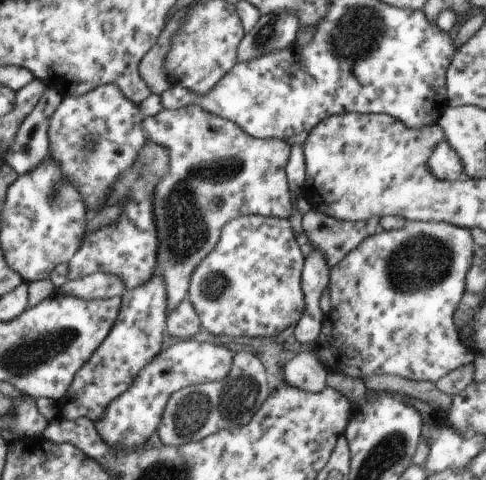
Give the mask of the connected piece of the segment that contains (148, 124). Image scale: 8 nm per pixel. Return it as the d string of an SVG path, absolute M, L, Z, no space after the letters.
M195 105L178 109L162 108L155 116L145 118L142 125L145 128L148 138L159 143L161 146L166 146L170 150L170 167L163 175L163 178L158 182L154 196L154 221L158 228L159 236L155 275L161 275L164 278L168 296L167 306L169 314L170 310L173 310L183 299L187 298L189 294L190 278L196 270L196 266L213 250L213 247L219 240L221 229L224 224L227 224L227 221L237 218L239 215L263 215L289 218L291 208L293 208L293 202L291 202L291 192L286 177L286 166L291 152L291 142L278 138L255 138L247 134L247 132L238 124L235 124L235 122L211 114Z

